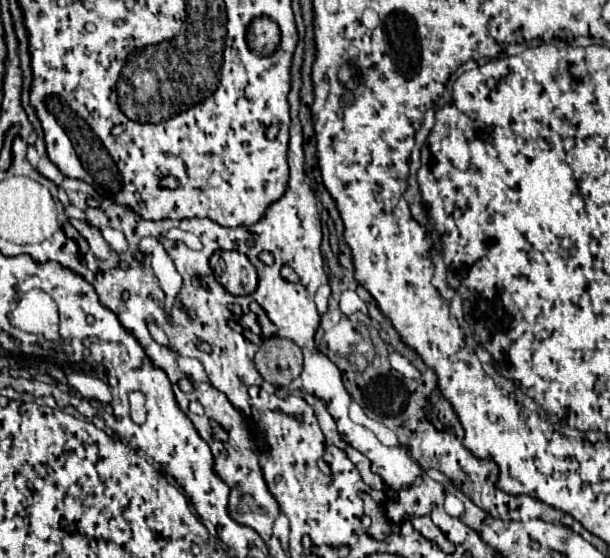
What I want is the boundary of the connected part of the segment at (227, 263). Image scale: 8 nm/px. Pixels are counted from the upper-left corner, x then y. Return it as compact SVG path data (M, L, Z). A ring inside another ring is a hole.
M215 251L211 255L211 269L231 295L251 295L257 289L257 271L239 251Z

